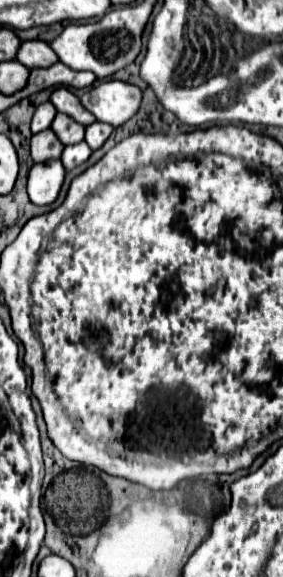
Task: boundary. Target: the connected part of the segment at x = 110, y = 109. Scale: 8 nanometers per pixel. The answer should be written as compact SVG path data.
M106 79L84 93L80 101L98 121L120 127L138 113L142 91L130 83Z

